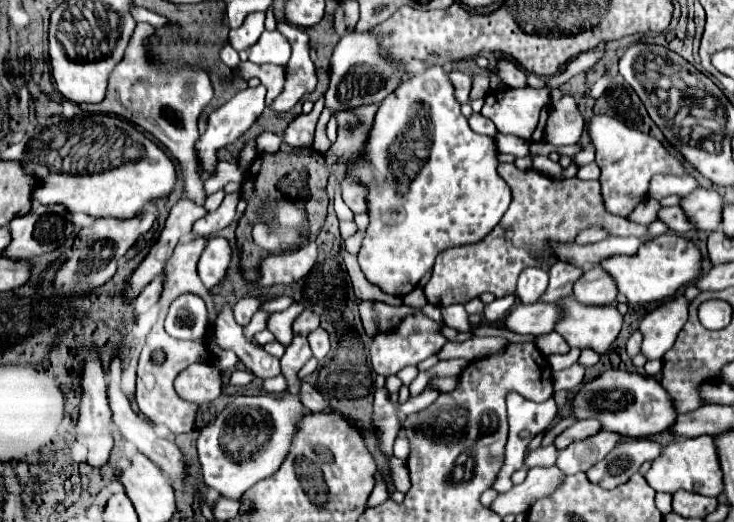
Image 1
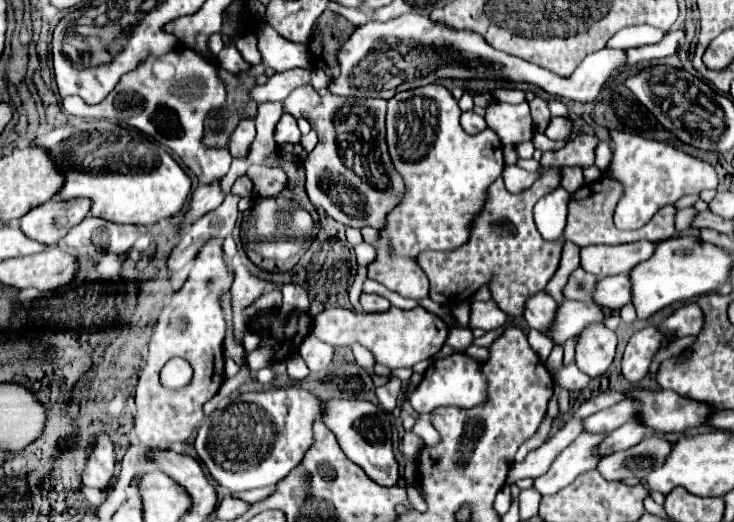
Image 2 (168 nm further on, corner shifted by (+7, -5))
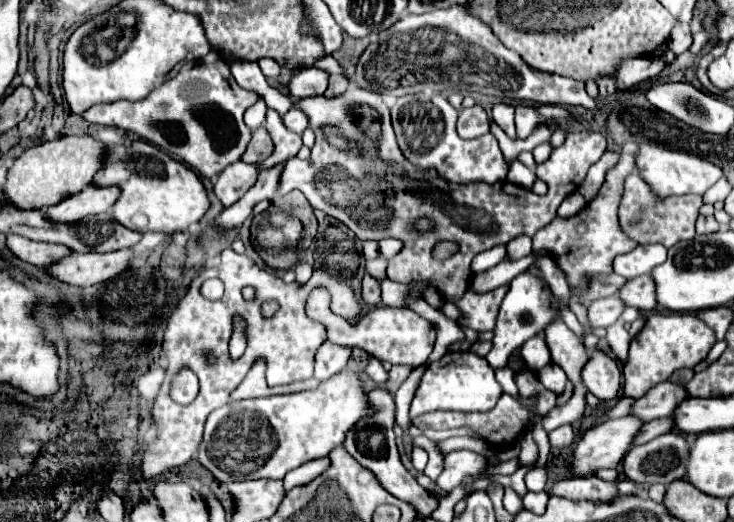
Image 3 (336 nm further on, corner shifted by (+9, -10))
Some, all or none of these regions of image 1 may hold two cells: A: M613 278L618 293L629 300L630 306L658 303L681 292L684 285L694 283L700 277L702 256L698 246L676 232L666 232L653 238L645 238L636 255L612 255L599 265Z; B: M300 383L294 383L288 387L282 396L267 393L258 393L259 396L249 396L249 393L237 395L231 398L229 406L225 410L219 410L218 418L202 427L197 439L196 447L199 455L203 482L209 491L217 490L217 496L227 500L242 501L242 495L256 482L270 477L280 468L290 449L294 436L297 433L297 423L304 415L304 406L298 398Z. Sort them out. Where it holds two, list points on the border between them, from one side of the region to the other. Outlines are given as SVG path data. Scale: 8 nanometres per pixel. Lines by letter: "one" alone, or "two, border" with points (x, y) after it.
A: one
B: one

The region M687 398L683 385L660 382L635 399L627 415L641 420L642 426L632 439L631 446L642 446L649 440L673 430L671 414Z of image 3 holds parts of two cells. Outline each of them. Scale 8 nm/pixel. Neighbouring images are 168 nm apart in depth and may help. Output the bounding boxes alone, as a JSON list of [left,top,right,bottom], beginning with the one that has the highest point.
[[627,381,687,422],[631,417,673,446]]

